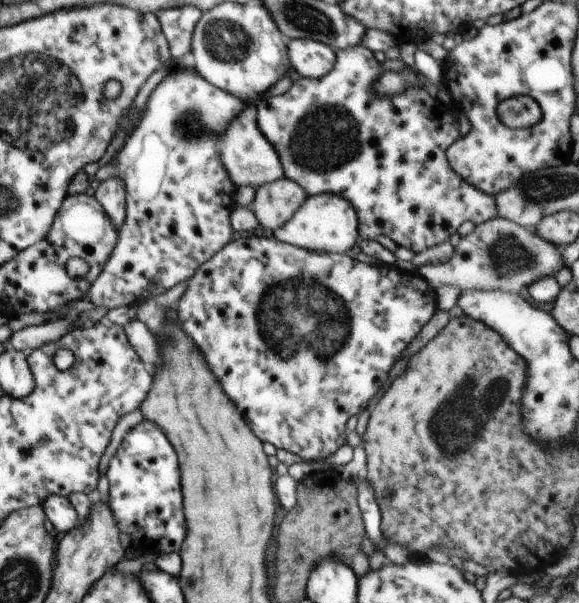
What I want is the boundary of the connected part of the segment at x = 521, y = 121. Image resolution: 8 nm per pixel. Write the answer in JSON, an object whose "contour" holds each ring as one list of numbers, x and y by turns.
{"contour":[[517,96,503,101,503,106,497,106,498,121,510,129,528,129,542,120,542,110,531,96]]}

